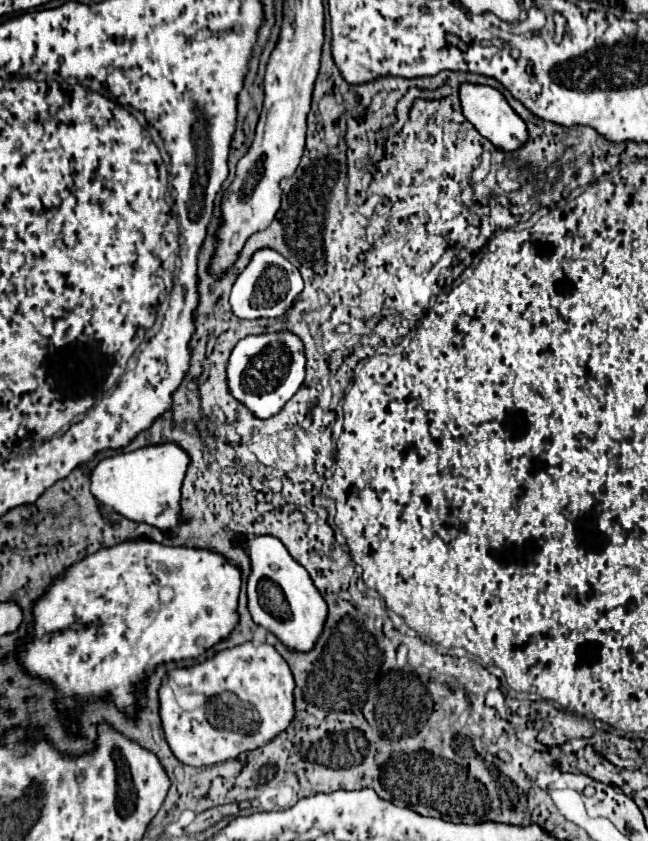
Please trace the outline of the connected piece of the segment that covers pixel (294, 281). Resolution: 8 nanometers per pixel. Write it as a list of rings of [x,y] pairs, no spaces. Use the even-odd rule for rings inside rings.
[[[261,248],[237,276],[231,290],[231,308],[237,318],[275,318],[285,314],[301,290],[303,280],[299,270],[285,256],[273,252],[273,248]]]

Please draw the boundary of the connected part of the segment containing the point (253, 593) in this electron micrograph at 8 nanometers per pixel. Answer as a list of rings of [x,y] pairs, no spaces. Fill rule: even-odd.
[[[253,536],[237,542],[251,558],[251,574],[247,578],[249,612],[265,630],[273,632],[291,650],[311,650],[323,630],[327,606],[313,586],[307,570],[291,558],[281,540],[273,536]]]

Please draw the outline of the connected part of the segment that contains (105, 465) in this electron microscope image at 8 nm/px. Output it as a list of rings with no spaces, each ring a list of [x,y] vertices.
[[[177,444],[145,446],[135,452],[121,452],[105,458],[91,474],[91,492],[107,508],[133,522],[145,522],[163,534],[187,522],[181,510],[181,484],[189,456]]]

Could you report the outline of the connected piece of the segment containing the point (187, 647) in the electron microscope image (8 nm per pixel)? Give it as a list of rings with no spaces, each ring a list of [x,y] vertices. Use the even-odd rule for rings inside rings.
[[[131,540],[131,542],[123,542],[117,544],[113,548],[105,548],[99,550],[93,556],[83,558],[79,564],[73,564],[59,580],[53,582],[51,590],[41,596],[35,604],[35,636],[29,642],[25,654],[21,654],[21,662],[23,666],[39,676],[39,678],[47,678],[53,682],[53,686],[57,688],[59,694],[59,706],[67,708],[67,706],[75,706],[75,698],[97,698],[107,694],[109,698],[115,700],[117,708],[129,714],[135,714],[137,710],[137,698],[135,698],[135,682],[143,680],[157,664],[163,662],[171,662],[171,660],[183,660],[183,658],[197,658],[201,656],[205,650],[209,650],[211,646],[215,646],[221,638],[229,636],[229,632],[235,628],[235,624],[239,622],[237,616],[237,598],[239,598],[239,588],[241,588],[241,574],[235,566],[231,566],[225,558],[211,554],[207,550],[193,550],[193,548],[173,548],[173,546],[163,546],[163,544],[155,544],[151,540]]]

